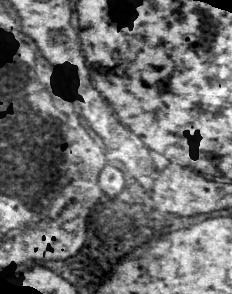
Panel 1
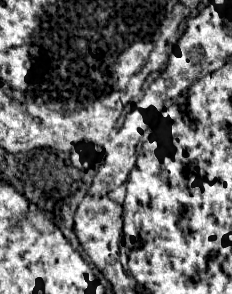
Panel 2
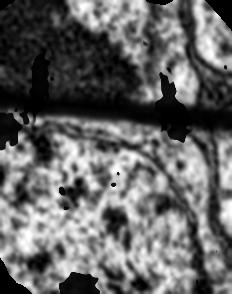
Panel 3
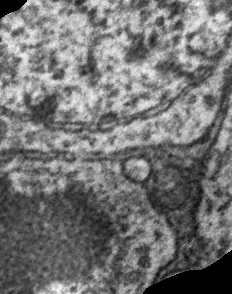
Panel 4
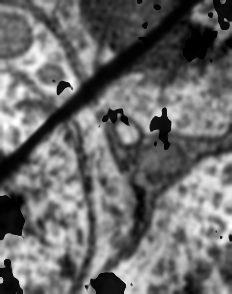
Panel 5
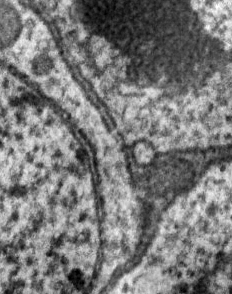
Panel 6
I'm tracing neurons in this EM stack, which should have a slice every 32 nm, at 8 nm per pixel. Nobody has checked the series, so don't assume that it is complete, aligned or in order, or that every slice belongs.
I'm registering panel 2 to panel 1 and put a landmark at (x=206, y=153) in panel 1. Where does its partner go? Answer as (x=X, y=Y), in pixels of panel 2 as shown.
(x=143, y=234)

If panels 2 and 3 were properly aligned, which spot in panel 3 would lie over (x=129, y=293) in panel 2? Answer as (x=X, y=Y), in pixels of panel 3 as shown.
(x=205, y=243)

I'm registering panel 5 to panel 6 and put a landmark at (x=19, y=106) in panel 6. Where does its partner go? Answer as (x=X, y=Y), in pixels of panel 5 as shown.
(x=24, y=112)

